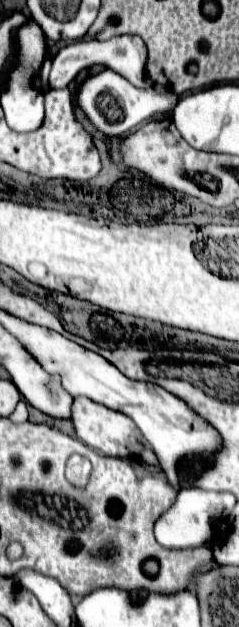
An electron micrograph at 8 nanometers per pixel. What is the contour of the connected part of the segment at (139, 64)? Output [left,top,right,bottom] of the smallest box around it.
[49,34,151,88]

